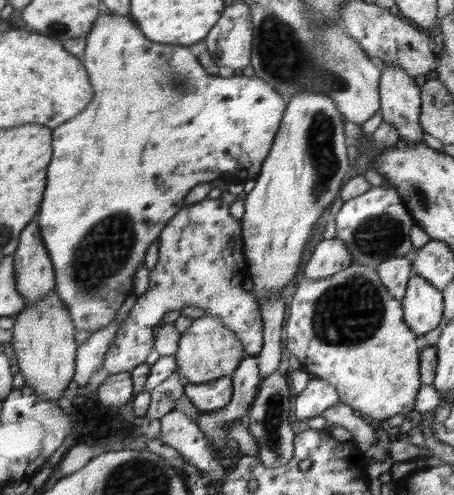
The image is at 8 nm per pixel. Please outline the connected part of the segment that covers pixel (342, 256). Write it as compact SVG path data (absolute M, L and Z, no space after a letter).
M338 238L322 240L310 254L304 270L304 279L318 280L318 278L330 277L341 273L353 263L353 256L350 256L350 251L342 240Z

